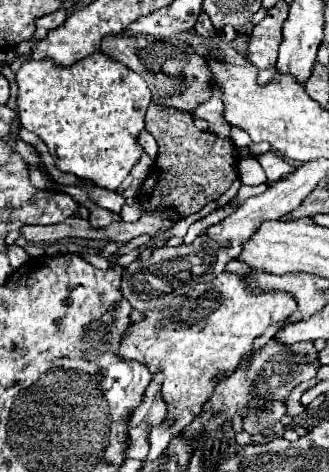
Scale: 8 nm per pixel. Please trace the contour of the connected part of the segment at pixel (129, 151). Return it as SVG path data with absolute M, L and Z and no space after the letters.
M94 53L70 67L28 59L16 73L16 85L20 123L48 145L56 167L116 191L142 155L138 133L150 105L144 79L104 53Z

